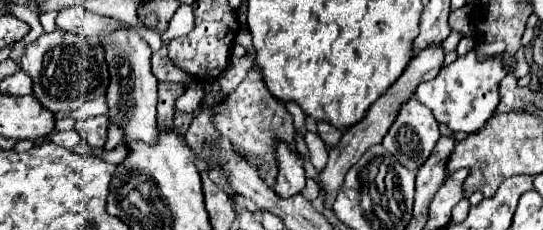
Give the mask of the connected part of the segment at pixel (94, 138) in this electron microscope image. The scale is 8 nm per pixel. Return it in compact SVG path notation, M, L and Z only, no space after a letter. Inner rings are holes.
M95 116L87 120L77 120L75 130L81 134L83 142L87 142L93 148L103 148L107 140L107 116Z

